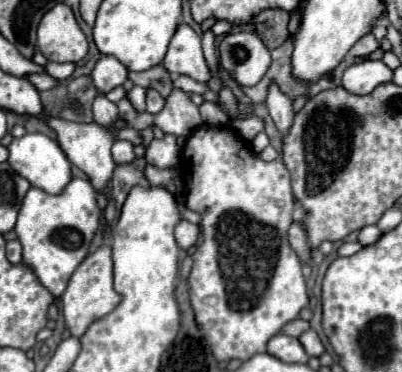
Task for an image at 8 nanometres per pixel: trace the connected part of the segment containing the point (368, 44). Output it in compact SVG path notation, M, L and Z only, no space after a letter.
M367 33L365 37L361 37L361 39L351 47L349 53L351 53L353 57L367 57L367 55L373 53L377 47L379 47L379 41L377 41L371 33Z

